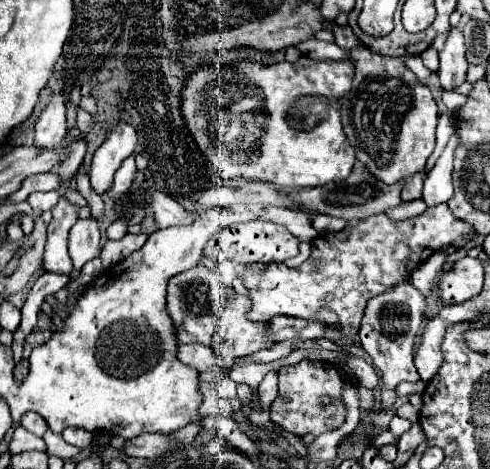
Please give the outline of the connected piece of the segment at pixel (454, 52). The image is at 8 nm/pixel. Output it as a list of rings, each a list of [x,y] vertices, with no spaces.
[[[452,29],[444,49],[440,51],[440,69],[438,79],[444,91],[454,91],[460,83],[466,81],[466,43],[458,29]]]

